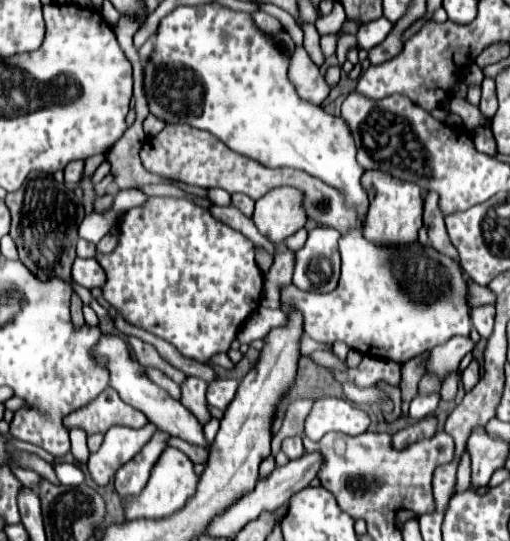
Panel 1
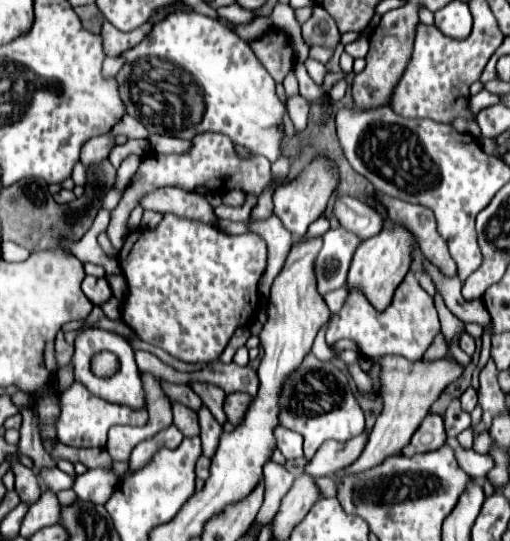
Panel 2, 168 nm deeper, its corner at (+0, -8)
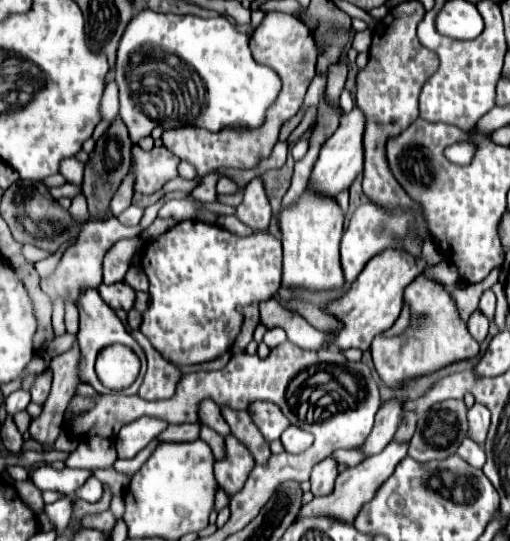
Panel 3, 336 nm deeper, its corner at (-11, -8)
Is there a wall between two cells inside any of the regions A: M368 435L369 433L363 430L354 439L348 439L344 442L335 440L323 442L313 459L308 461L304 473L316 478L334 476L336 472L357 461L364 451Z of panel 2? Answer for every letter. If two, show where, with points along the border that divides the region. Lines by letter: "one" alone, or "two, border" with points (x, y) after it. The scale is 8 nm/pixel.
A: one

